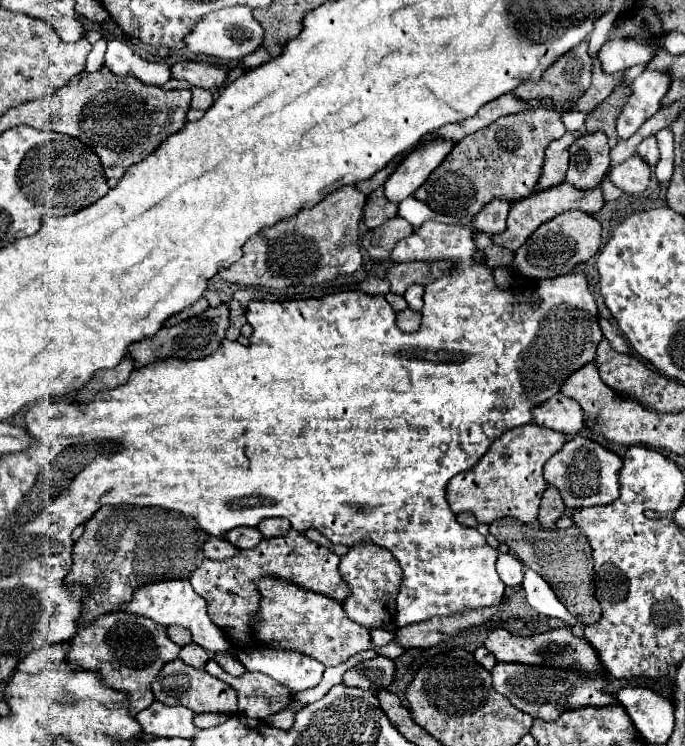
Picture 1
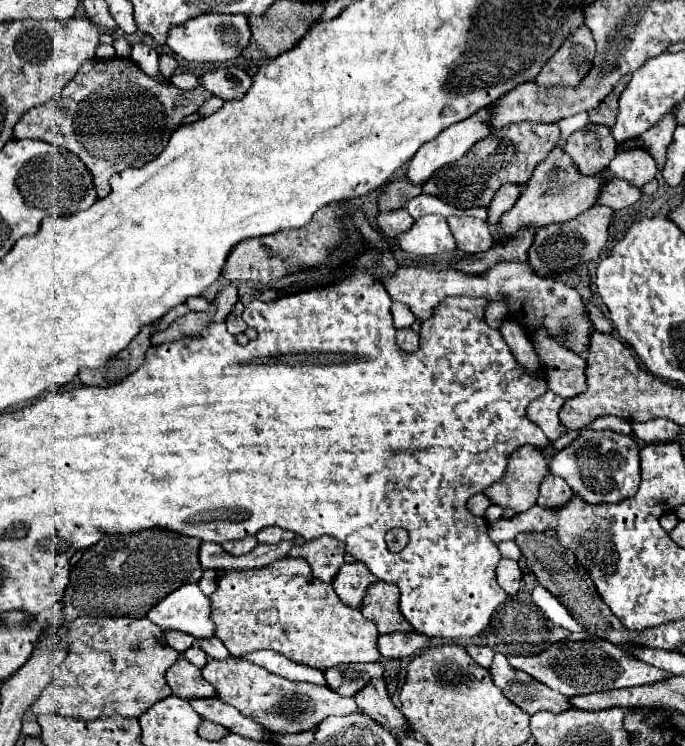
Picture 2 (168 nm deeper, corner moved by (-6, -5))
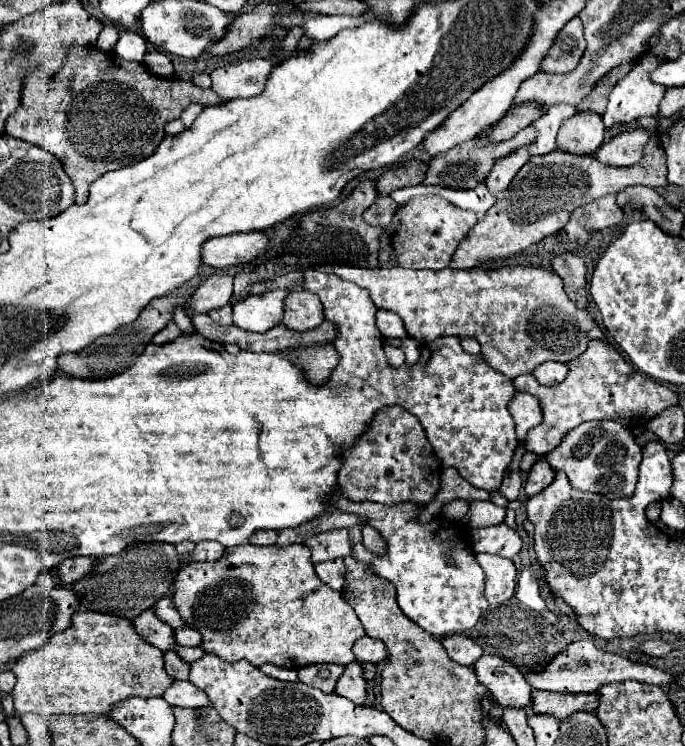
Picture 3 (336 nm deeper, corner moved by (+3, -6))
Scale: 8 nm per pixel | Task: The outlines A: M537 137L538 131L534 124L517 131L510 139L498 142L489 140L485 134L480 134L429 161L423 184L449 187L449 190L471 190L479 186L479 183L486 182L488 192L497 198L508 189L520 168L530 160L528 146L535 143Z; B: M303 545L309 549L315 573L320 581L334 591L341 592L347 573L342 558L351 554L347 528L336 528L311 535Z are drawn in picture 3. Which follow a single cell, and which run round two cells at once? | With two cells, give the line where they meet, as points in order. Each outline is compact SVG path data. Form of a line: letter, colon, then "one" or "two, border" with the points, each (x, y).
A: two, border (527, 146), (520, 147), (506, 157), (500, 158), (487, 174), (485, 181)
B: two, border (341, 558), (317, 562), (314, 565)

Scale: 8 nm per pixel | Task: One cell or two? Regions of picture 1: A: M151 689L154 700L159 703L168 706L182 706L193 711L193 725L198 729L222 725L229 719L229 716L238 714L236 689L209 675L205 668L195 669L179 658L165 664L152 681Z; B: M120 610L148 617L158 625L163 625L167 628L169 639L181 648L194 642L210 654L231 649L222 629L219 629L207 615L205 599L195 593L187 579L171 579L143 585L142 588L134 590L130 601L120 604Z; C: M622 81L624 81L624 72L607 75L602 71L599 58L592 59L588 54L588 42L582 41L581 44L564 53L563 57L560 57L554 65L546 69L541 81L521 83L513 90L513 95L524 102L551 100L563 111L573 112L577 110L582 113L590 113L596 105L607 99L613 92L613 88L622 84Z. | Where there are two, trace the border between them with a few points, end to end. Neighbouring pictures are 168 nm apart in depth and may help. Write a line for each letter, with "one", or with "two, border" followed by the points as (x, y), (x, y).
A: two, border (194, 714), (200, 712), (223, 712), (230, 715)
B: two, border (167, 628), (171, 625), (185, 627), (191, 633), (192, 641)
C: two, border (593, 59), (591, 61), (590, 85), (573, 104), (574, 109)

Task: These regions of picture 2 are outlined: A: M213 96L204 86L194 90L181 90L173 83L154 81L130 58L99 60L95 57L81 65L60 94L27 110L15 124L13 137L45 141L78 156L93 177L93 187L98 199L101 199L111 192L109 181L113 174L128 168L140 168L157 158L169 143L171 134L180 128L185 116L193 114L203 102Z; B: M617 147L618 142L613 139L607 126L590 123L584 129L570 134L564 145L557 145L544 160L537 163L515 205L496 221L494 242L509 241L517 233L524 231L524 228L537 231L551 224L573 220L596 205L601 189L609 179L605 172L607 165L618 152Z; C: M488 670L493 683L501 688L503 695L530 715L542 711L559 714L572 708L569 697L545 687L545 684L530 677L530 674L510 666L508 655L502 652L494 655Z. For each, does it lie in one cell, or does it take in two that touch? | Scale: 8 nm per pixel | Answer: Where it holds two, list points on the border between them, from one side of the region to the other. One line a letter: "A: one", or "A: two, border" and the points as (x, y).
A: one
B: two, border (562, 145), (562, 149), (582, 173), (604, 173)
C: one

